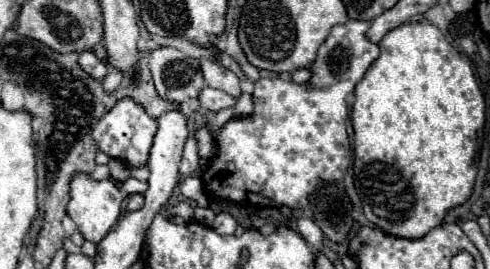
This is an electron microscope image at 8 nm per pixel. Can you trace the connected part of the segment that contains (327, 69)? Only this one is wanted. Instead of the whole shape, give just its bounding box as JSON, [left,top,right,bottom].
[203,19,379,207]

